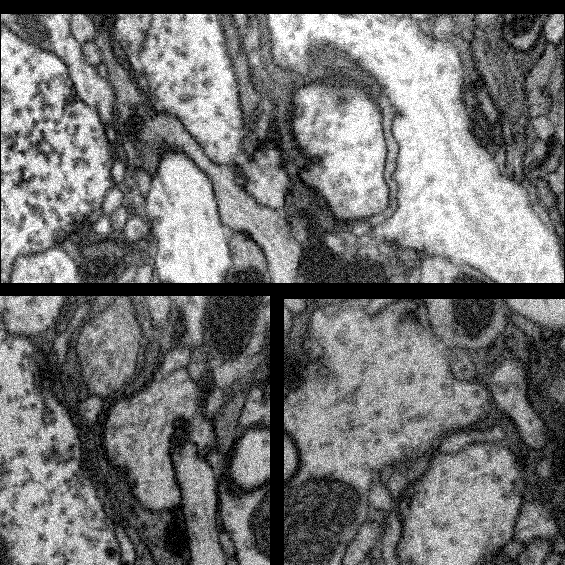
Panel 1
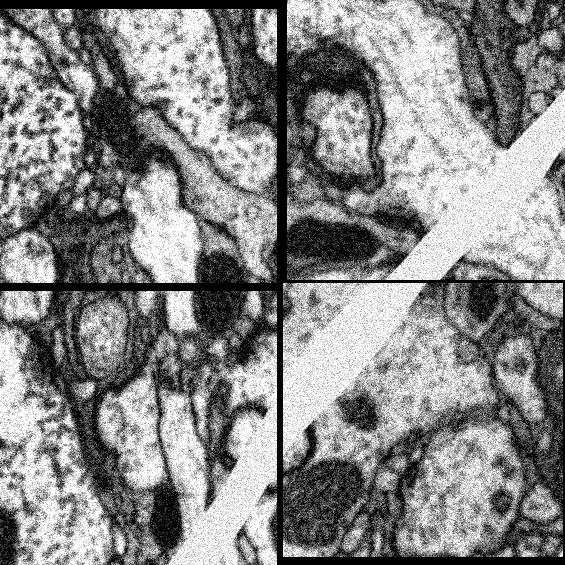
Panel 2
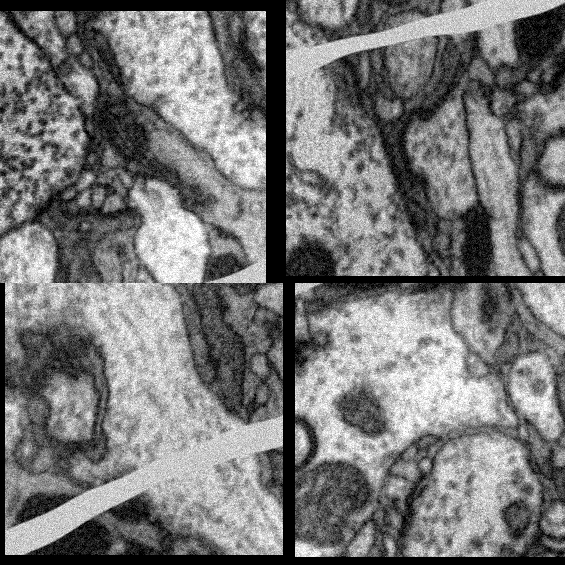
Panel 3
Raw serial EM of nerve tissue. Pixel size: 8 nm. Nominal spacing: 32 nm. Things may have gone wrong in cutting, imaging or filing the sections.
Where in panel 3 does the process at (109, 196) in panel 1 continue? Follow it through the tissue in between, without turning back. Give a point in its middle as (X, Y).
(87, 179)

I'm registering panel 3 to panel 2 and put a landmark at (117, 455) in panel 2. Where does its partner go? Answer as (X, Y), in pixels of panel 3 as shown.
(428, 185)

